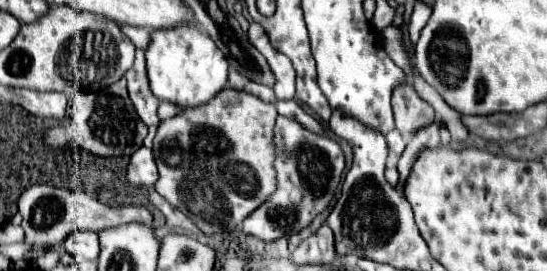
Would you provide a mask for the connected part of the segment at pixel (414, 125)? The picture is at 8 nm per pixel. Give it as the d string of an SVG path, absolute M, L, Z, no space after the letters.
M401 86L393 94L393 112L395 112L395 126L401 134L413 134L435 120L433 108L421 100L413 86Z

